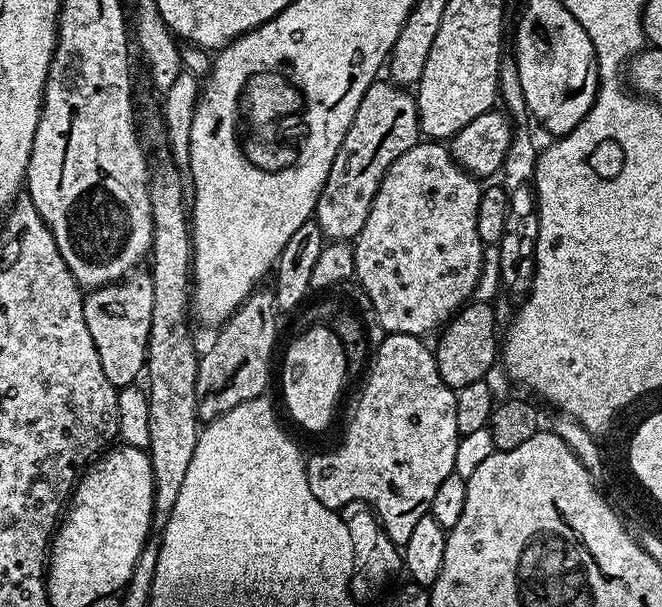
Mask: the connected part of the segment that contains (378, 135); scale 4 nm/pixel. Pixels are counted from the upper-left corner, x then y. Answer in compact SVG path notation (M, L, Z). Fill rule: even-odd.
M378 78L362 94L362 102L358 102L358 110L354 114L354 122L350 122L350 130L346 130L346 138L342 138L342 146L338 146L338 154L334 154L334 166L330 166L330 174L326 174L326 182L320 191L316 203L314 219L329 241L355 241L356 235L366 226L366 214L370 214L370 206L374 202L374 194L378 194L378 186L386 174L386 170L406 150L410 150L421 139L416 97L407 87Z

